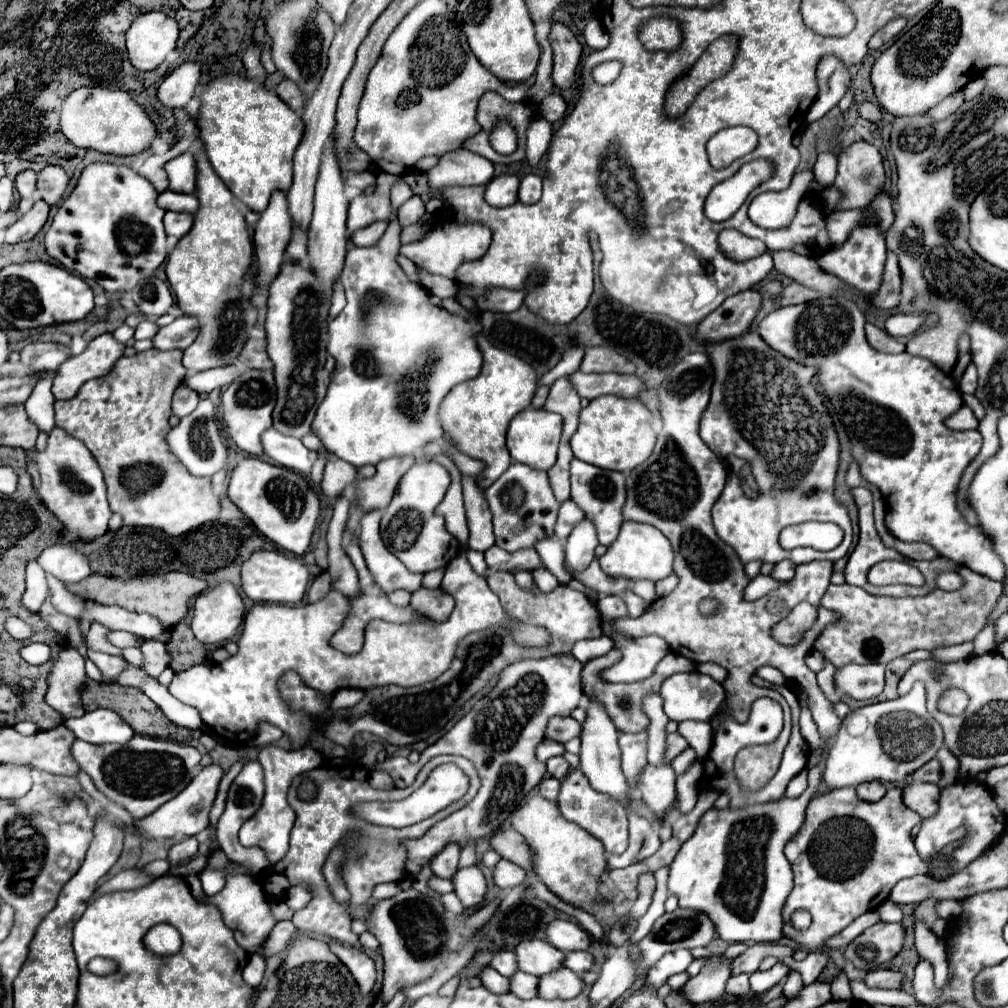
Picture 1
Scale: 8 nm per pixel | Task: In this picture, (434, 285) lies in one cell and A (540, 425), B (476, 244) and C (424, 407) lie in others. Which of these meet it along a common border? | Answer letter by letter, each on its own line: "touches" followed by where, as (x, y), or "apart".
A: apart
B: touches (435, 273)
C: touches (433, 294)

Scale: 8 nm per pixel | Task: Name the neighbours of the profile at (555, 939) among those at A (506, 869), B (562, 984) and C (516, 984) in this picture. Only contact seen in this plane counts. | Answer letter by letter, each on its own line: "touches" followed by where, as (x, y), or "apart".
A: apart
B: apart
C: apart

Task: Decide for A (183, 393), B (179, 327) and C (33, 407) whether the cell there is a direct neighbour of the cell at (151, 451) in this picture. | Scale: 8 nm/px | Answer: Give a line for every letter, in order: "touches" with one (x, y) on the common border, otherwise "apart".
A: touches (172, 397)
B: touches (168, 349)
C: touches (54, 413)

